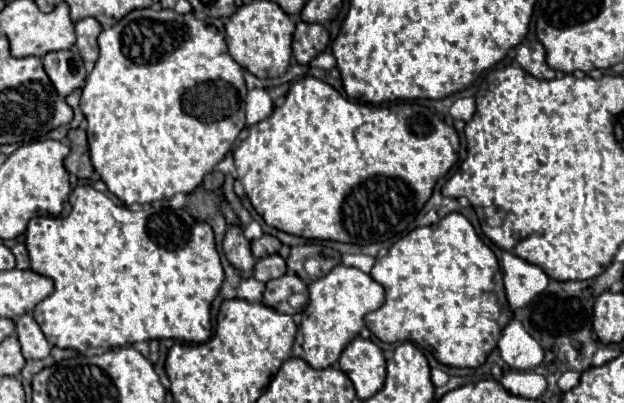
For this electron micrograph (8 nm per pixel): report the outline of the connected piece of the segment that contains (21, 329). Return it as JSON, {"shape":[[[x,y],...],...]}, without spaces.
{"shape":[[[24,314],[16,320],[16,334],[22,346],[22,354],[26,360],[40,360],[46,358],[52,350],[48,340],[44,338],[40,326],[32,318],[32,314]]]}

